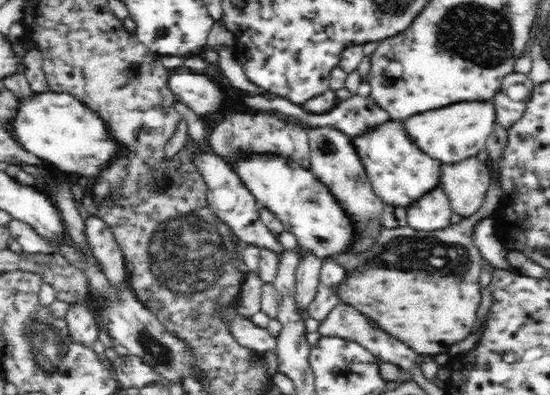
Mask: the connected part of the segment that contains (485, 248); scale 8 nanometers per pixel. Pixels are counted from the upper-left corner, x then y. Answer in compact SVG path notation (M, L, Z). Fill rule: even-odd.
M492 214L481 216L480 221L473 227L473 241L479 249L481 256L490 262L493 267L503 267L503 269L512 269L507 261L507 253L498 241L494 229L495 219Z

